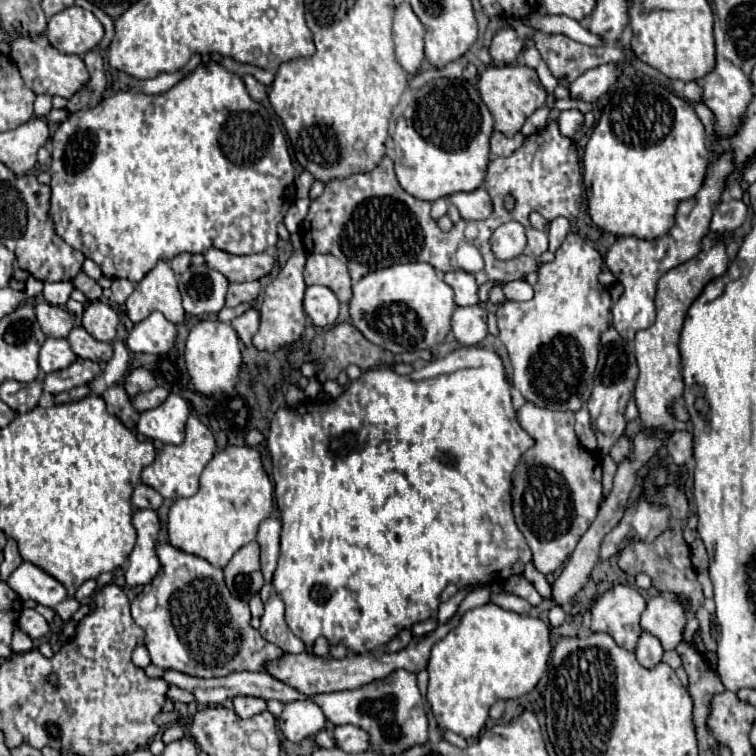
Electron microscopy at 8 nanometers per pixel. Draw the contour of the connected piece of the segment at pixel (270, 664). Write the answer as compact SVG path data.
M413 637L413 641L397 651L397 653L365 653L365 655L347 655L343 659L333 659L333 657L319 657L313 653L285 653L279 659L267 661L265 663L265 671L287 683L289 687L301 691L303 695L311 697L311 695L319 695L319 693L329 693L329 691L345 691L345 689L357 689L363 687L367 683L373 683L377 679L385 679L389 673L393 673L395 669L407 669L407 671L421 671L425 669L429 657L427 657L427 637Z

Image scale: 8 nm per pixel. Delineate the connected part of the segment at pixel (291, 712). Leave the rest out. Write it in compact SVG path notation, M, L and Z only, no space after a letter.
M313 699L287 703L277 721L283 735L293 743L299 743L305 737L319 733L327 723L325 713L321 711L321 707L317 707L317 703L313 703Z

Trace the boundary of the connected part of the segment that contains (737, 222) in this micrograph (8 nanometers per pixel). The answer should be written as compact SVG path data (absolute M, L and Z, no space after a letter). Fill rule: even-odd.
M729 195L713 209L713 219L711 219L711 231L713 233L727 233L735 231L737 227L743 225L747 217L747 205L743 201L735 201Z

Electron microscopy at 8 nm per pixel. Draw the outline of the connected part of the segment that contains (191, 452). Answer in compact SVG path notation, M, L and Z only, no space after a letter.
M189 415L185 427L185 441L181 445L163 445L163 449L157 451L155 461L143 469L141 479L143 483L149 483L157 493L161 493L167 499L175 501L179 497L191 497L199 487L201 471L211 461L213 453L215 453L213 433L195 415Z

